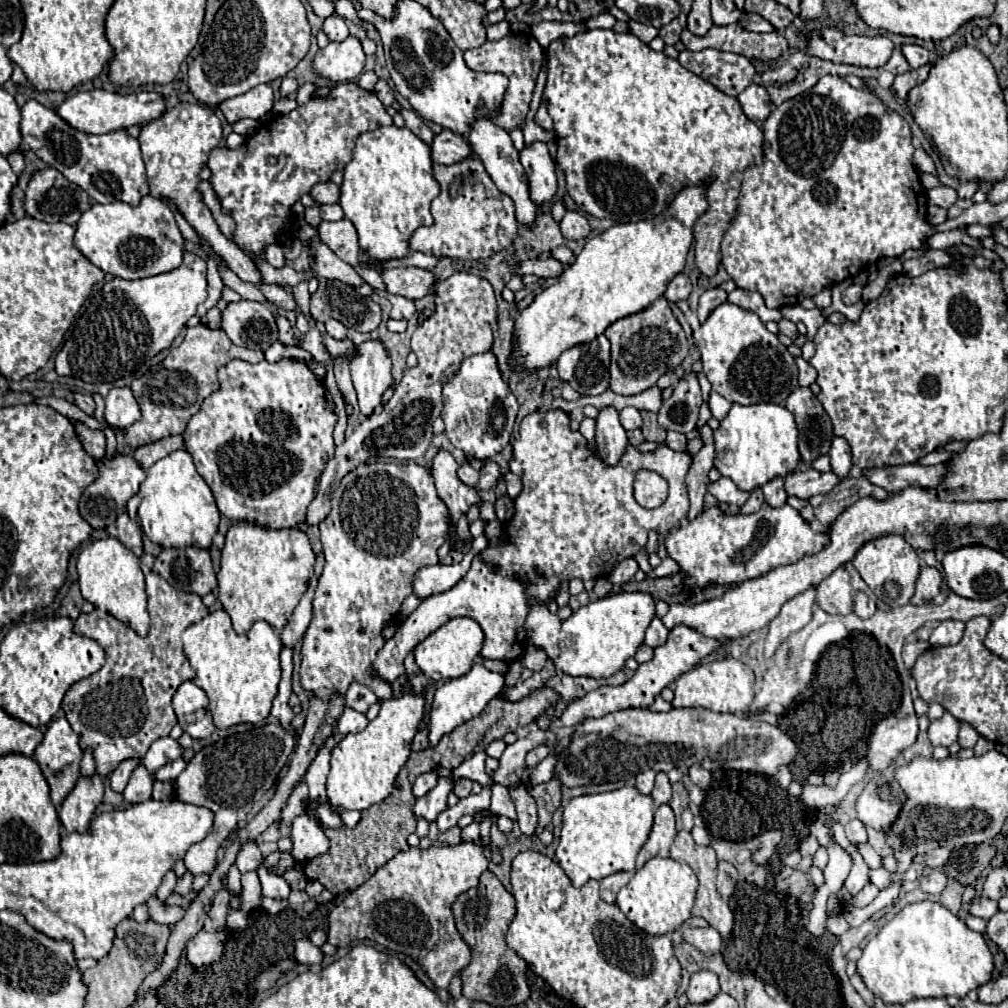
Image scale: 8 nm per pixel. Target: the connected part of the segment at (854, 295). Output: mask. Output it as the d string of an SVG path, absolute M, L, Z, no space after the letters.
M853 283L853 285L849 285L845 291L843 291L843 303L845 305L853 305L853 303L857 303L857 301L861 301L861 285L857 285L857 283Z

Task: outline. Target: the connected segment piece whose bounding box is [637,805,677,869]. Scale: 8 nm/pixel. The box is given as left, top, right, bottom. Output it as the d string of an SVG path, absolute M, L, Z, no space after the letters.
M659 805L655 809L655 825L651 835L637 857L637 869L641 869L651 857L669 857L669 847L677 835L675 813L669 805Z

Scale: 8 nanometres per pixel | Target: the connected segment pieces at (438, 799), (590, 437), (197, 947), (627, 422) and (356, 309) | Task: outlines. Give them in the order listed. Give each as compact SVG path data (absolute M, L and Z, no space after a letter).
M439 777L437 787L433 787L427 795L419 797L413 811L417 817L423 817L427 821L435 821L437 815L447 809L447 795L453 789L453 779L451 777Z
M585 417L584 421L581 422L579 432L587 439L589 449L596 449L597 445L595 442L595 428L596 421L592 418Z
M199 931L193 939L189 939L187 949L185 949L187 951L185 957L187 957L189 965L197 973L201 973L205 967L219 961L223 957L225 937L227 937L227 931L215 931L215 933Z
M634 407L624 408L619 415L620 422L625 430L638 429L641 428L643 424L640 411Z
M319 279L319 289L311 295L309 311L317 323L337 319L361 333L369 333L381 323L381 307L375 301L333 279Z

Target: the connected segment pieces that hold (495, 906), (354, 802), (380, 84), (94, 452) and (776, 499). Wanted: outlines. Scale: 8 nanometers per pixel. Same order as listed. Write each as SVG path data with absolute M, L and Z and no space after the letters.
M485 871L481 875L479 887L459 895L459 899L453 903L453 913L455 913L457 931L461 933L463 941L469 945L473 955L471 963L461 971L463 995L469 1001L485 1001L497 1007L513 1007L525 1003L531 995L525 977L527 965L505 943L507 927L515 917L513 895L501 885L501 881L491 871Z
M407 683L405 695L399 699L383 701L379 715L369 721L369 725L361 733L345 735L337 743L331 755L331 771L325 783L331 811L335 811L337 807L363 811L391 795L395 777L411 753L411 741L417 733L419 721L423 719L423 705L425 695L417 697Z
M379 79L375 85L374 91L379 100L385 107L391 106L395 101L395 95L390 86L382 79Z
M75 423L75 431L79 435L79 441L83 445L83 449L93 457L93 459L103 459L105 457L105 433L103 431L93 431L87 429L81 423Z
M781 477L765 483L765 485L761 487L761 491L763 491L763 495L765 495L765 503L771 505L771 507L781 507L781 505L785 505L785 501L787 501L787 493L785 493L783 479L781 479Z

